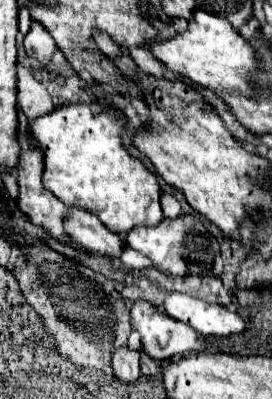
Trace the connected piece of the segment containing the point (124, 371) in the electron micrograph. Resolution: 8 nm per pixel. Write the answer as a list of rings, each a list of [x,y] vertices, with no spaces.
[[[120,347],[112,355],[112,369],[120,383],[134,383],[140,377],[140,353]]]

